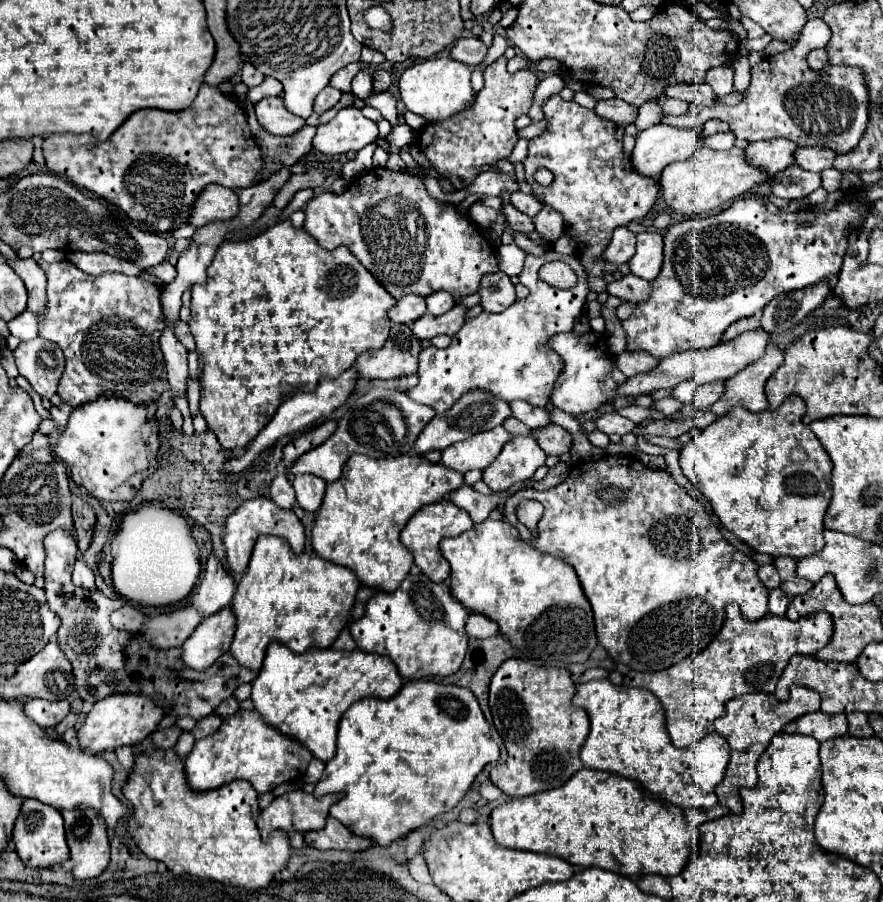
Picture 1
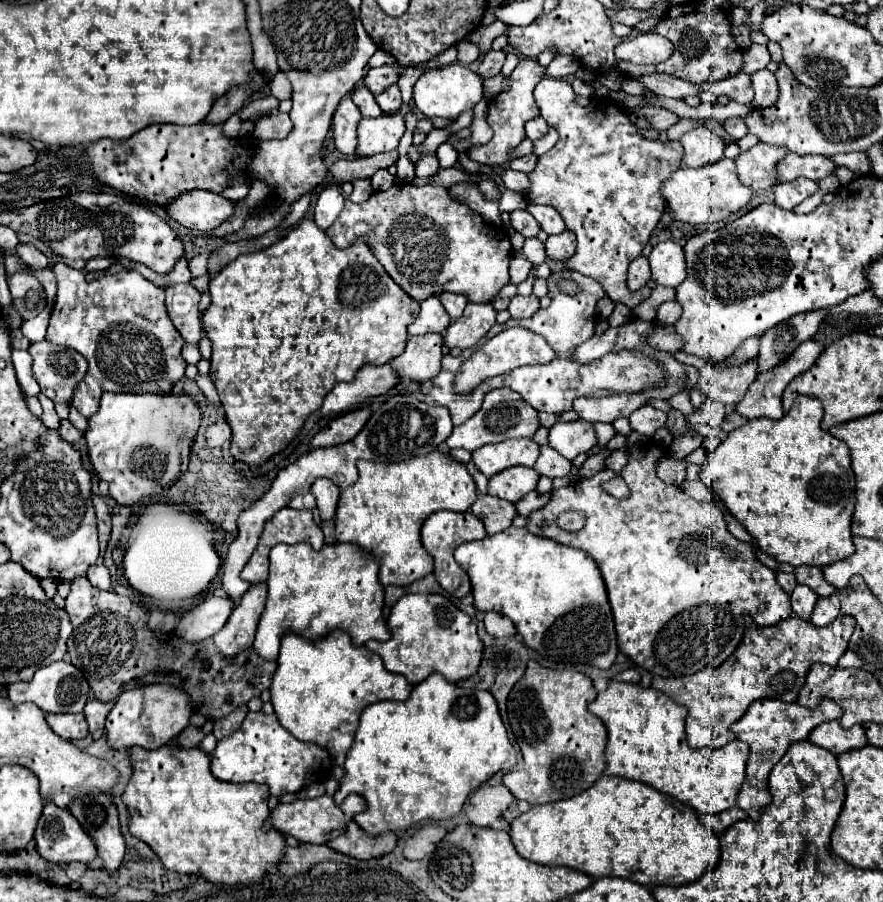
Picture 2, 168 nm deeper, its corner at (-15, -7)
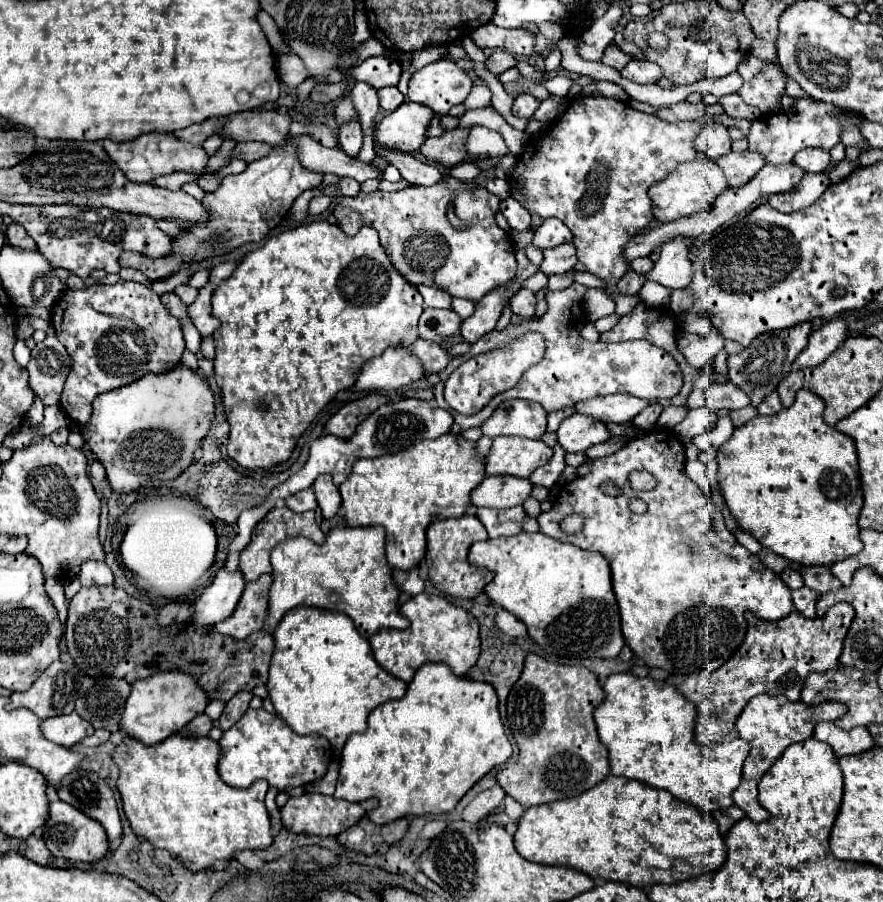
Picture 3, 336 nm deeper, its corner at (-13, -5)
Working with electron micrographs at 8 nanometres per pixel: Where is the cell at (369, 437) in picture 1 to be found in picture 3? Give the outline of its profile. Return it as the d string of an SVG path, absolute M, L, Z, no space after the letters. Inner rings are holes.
M403 399L403 401L397 401L397 403L381 405L373 415L369 415L365 421L361 421L357 425L353 437L349 437L349 439L341 439L341 437L335 437L335 435L323 435L323 437L319 437L317 441L313 441L309 459L307 459L305 467L299 473L295 473L293 477L289 477L283 485L275 487L273 493L265 499L263 505L259 505L257 509L241 513L241 517L237 521L239 533L233 539L233 543L229 547L229 553L243 551L249 545L249 541L251 541L251 531L263 519L263 515L267 515L267 511L273 509L279 503L279 499L287 499L289 495L293 495L293 493L297 493L301 489L311 487L313 481L317 479L317 475L329 473L333 477L335 485L341 485L347 479L347 475L351 471L351 465L357 459L363 459L363 457L371 459L371 457L379 457L379 455L387 455L387 453L397 453L401 449L407 449L407 447L423 441L423 439L437 439L443 433L449 433L451 425L453 425L453 417L451 417L449 411L445 411L445 409L437 407L437 405L433 407L433 403L427 403L427 401Z

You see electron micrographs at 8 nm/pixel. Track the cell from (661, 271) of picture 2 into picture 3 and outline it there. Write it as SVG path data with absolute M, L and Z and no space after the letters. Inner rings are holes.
M675 237L673 241L667 241L659 251L659 261L645 277L669 289L685 289L693 275L689 259L689 249L693 243L693 237Z

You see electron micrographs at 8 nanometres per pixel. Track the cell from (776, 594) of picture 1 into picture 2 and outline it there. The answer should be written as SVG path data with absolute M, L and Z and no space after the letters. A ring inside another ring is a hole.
M795 585L793 593L791 593L791 607L793 607L793 615L799 619L809 619L813 607L815 607L817 595L807 589L805 585Z

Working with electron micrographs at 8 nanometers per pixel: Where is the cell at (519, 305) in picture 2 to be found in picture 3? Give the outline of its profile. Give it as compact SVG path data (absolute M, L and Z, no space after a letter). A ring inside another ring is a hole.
M521 289L511 299L513 313L521 315L523 319L531 319L535 315L535 307L537 307L537 299L535 299L535 293L529 289Z

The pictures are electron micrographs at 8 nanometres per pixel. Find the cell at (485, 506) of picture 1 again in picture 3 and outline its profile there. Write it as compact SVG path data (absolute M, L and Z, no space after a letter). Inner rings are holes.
M521 505L507 507L507 509L477 509L475 515L485 525L489 537L519 535L523 531L523 521L527 517Z

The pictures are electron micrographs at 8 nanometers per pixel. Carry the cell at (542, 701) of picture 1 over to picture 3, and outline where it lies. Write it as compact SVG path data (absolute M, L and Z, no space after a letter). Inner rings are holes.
M529 653L519 681L513 685L507 699L507 721L509 729L519 745L519 759L515 765L503 767L497 773L497 783L507 795L519 801L525 809L557 799L575 797L609 775L609 757L605 745L599 741L593 721L593 709L603 703L605 693L597 681L597 675L583 665L559 665L549 663L543 657Z

